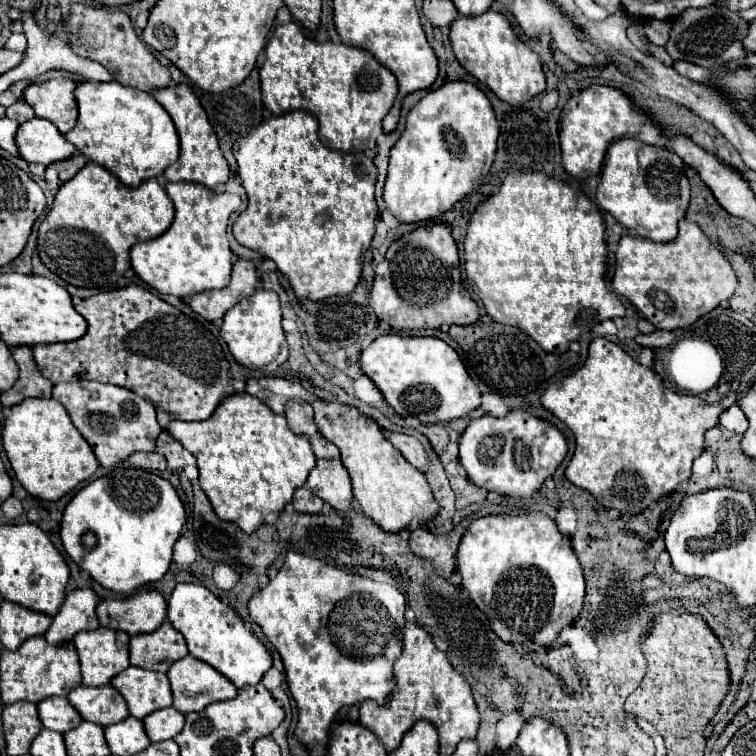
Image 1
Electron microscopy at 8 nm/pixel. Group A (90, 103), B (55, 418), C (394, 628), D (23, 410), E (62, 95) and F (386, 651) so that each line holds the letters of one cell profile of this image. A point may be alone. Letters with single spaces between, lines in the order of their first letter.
A
B D
C F
E

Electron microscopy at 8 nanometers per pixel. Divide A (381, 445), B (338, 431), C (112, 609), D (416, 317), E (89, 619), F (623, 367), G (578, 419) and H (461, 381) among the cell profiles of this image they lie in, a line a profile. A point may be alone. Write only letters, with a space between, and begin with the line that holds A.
A B
C
D
E
F G
H

